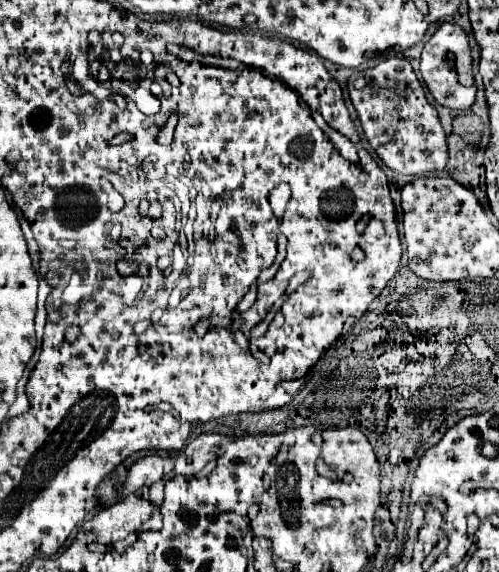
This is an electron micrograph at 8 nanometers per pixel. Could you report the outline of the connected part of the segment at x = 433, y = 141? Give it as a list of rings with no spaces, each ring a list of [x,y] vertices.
[[[384,60],[374,68],[354,72],[348,80],[348,94],[370,146],[390,170],[412,176],[444,170],[448,162],[446,134],[408,62]]]

